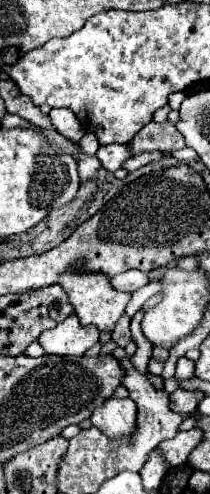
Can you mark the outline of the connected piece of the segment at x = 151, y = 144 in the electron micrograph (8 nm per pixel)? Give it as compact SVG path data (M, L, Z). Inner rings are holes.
M150 122L146 124L138 134L136 140L132 140L132 150L134 154L140 154L144 150L168 150L174 152L178 148L184 148L184 136L180 136L180 132L176 130L176 126L172 122Z

